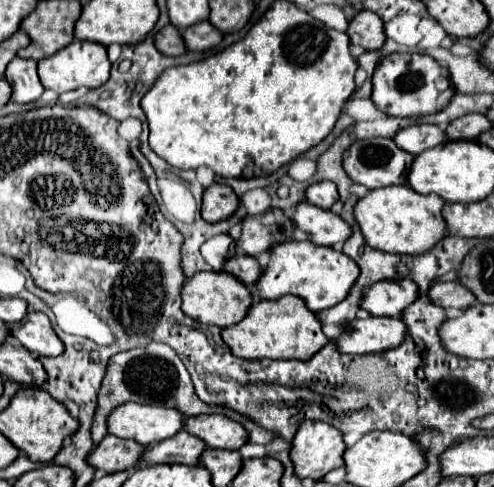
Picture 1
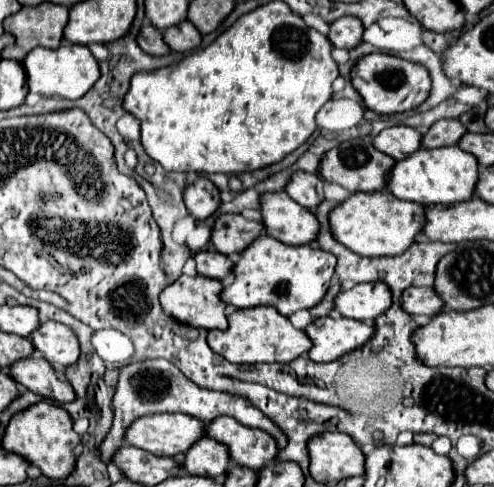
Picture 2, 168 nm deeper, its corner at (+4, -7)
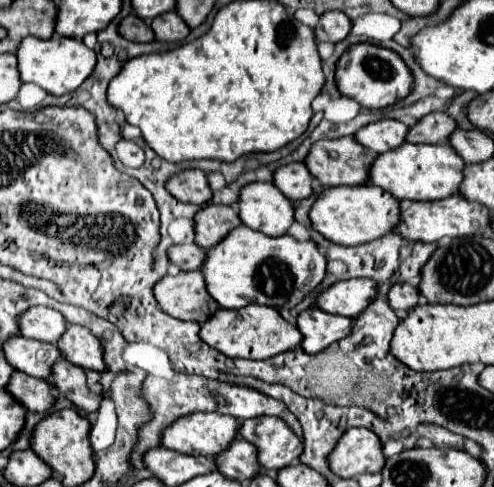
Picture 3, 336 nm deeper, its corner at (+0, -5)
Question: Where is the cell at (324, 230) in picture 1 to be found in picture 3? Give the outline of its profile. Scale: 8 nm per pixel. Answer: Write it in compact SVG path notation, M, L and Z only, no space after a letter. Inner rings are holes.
M252 182L240 190L240 220L268 236L284 236L296 222L294 204L272 182Z

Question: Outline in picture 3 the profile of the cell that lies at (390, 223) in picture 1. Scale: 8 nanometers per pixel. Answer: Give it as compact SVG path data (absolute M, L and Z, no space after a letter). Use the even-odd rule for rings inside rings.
M374 184L336 186L328 188L322 196L318 196L310 210L310 220L314 230L318 230L330 242L344 246L360 246L364 242L384 238L388 236L388 232L394 232L400 226L400 200Z

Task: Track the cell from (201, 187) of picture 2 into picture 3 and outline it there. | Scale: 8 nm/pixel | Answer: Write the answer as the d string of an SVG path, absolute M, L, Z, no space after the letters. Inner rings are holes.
M184 170L176 176L172 176L166 182L166 188L180 202L204 206L212 200L212 190L210 190L206 172L202 172L202 170Z

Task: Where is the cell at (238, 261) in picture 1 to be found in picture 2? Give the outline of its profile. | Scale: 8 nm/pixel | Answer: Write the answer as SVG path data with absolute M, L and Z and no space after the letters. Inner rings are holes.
M200 250L194 254L194 262L196 262L196 272L208 278L216 278L216 280L224 280L228 278L228 272L232 272L232 262L222 256L220 252L214 250Z

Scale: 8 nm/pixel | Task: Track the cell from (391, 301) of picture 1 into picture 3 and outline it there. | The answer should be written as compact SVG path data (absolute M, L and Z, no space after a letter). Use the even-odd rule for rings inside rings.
M370 278L340 280L324 290L318 296L316 304L324 312L356 318L368 308L368 304L372 304L372 298L376 298L376 290L378 286Z

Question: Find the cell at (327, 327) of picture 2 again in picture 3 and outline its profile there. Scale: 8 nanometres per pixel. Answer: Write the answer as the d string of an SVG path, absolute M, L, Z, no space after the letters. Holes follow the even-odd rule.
M320 308L304 310L296 320L298 330L302 332L302 350L308 354L318 354L326 350L332 342L346 338L352 332L352 320L346 316L332 316Z

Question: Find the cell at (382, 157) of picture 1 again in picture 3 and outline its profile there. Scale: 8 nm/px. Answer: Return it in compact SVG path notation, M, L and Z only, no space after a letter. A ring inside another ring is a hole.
M346 136L340 140L318 140L308 158L306 158L306 166L310 170L310 174L324 186L324 188L334 188L334 186L360 186L364 182L368 182L370 178L370 166L376 160L374 152L368 152L368 148L360 146L356 142L356 138Z

